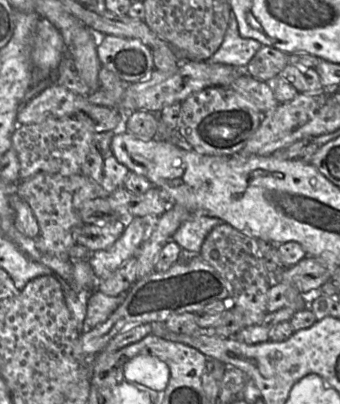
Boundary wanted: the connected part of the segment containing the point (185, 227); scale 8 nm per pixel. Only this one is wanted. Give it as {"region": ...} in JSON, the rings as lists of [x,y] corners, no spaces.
{"region":[[[191,215],[181,223],[171,239],[183,250],[198,255],[206,236],[215,226],[222,223],[219,218]]]}

